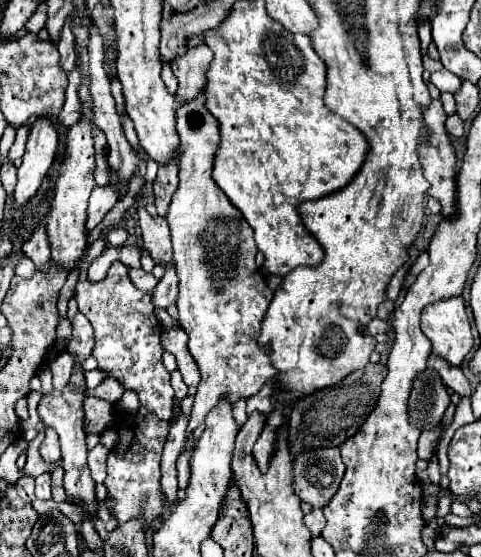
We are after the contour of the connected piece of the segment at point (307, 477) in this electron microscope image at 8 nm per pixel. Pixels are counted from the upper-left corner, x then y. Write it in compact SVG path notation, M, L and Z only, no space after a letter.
M311 448L293 458L293 490L313 508L329 504L345 474L341 448Z

